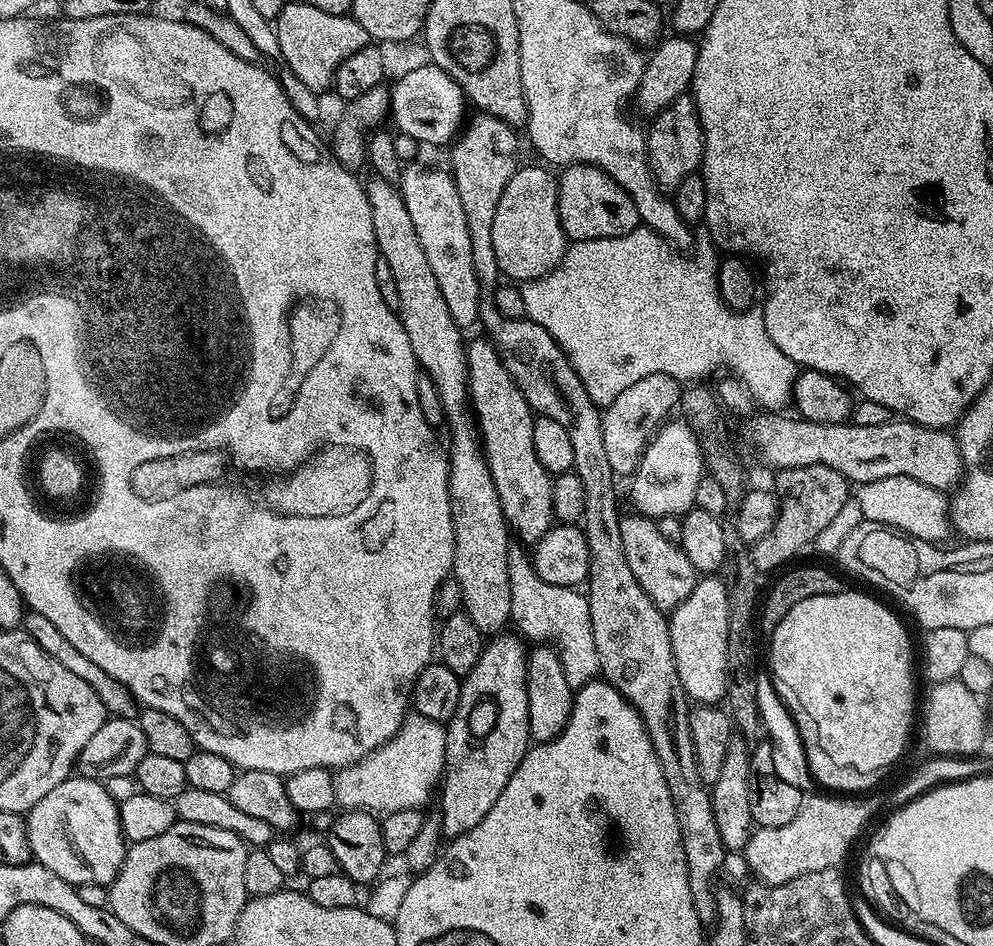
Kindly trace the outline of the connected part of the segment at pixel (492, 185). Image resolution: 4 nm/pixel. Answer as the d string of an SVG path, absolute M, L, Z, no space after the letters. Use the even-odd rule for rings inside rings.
M477 111L476 117L465 123L461 133L451 145L452 181L458 186L458 198L462 198L462 210L466 214L466 230L470 230L470 258L474 258L474 274L478 278L480 287L480 315L479 323L484 323L492 344L496 347L499 363L506 366L510 378L522 390L526 402L532 407L536 416L554 418L566 430L570 443L574 445L574 471L578 478L582 478L582 486L586 489L586 510L582 527L584 537L588 543L590 566L586 581L586 595L590 608L590 623L593 626L595 649L598 652L600 663L599 675L613 684L621 694L628 699L629 704L636 708L636 712L644 720L650 742L654 746L654 754L663 766L662 774L666 778L666 786L670 786L670 798L674 802L674 810L678 814L678 830L682 834L682 850L686 854L686 870L690 878L690 898L694 898L694 910L698 914L701 925L711 926L716 922L716 893L712 888L712 879L720 872L724 864L726 849L722 842L722 834L718 834L718 822L714 822L712 813L712 794L698 774L694 738L690 734L688 714L690 701L684 694L684 687L678 678L678 666L674 666L674 650L670 646L669 617L665 609L659 608L638 586L638 578L634 578L630 566L626 562L626 554L622 550L622 530L620 518L622 509L616 505L616 483L618 477L610 470L610 462L606 455L606 445L602 439L602 412L601 409L586 394L586 386L582 386L582 378L574 370L574 366L566 358L562 346L552 337L552 332L538 322L524 316L506 316L498 310L492 295L498 287L502 273L498 266L498 257L494 255L494 210L498 210L498 198L502 198L502 190L506 190L506 182L516 173L516 132L513 125L494 118L489 112Z

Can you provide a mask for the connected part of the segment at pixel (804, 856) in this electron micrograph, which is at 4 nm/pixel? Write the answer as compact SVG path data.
M836 794L814 795L805 795L802 806L798 806L798 814L794 814L786 826L756 828L749 835L742 857L759 883L765 886L785 884L814 870L843 865L844 855L851 850L856 835L872 816L872 804L868 800L841 798Z

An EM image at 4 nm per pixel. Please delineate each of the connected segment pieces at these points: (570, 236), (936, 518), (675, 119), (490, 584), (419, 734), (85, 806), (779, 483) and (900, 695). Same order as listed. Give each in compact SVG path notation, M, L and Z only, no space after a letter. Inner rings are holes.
M569 164L559 173L558 214L562 230L569 241L618 238L641 227L638 206L614 178L589 164Z
M895 476L878 478L878 482L866 482L855 489L854 499L858 502L864 519L878 522L885 528L895 528L907 536L939 545L950 533L949 497L941 489L914 482L914 478Z
M688 94L674 98L666 110L651 117L649 124L652 125L647 125L646 139L652 176L661 189L674 190L684 176L697 171L704 163L704 131L696 113L696 104Z
M372 178L364 184L364 193L370 202L370 222L374 222L374 238L379 259L390 266L390 274L394 274L394 286L398 290L398 315L406 330L406 338L410 338L410 350L414 350L419 371L438 386L438 398L442 398L446 429L452 441L447 441L448 454L448 489L452 499L452 517L454 518L454 562L452 576L462 586L464 607L462 611L478 626L485 637L491 638L503 633L511 621L510 612L510 579L507 569L507 548L510 541L508 520L498 498L498 490L494 486L494 478L488 469L484 450L480 447L480 434L476 421L468 403L468 366L470 357L464 349L465 333L454 322L450 310L446 306L446 298L442 298L442 290L438 286L438 278L434 278L434 270L426 258L426 250L422 250L422 242L418 242L418 230L414 226L414 218L410 218L410 210L406 210L404 195L399 187L379 178Z
M409 714L404 718L404 724L382 746L378 746L373 752L363 756L350 768L339 769L334 776L334 794L336 804L344 810L359 810L373 814L387 814L398 810L410 810L411 808L423 809L428 799L433 799L438 785L444 774L446 762L446 734L447 727L444 724L434 722L425 716Z
M75 774L62 781L42 802L38 802L26 813L28 826L28 841L32 851L32 860L46 866L58 874L58 878L66 878L66 882L75 884L102 884L111 885L124 861L126 841L124 831L120 825L120 809L117 797L107 792L105 785L98 780L91 780L85 776Z
M818 464L785 468L777 476L780 477L776 480L774 491L780 502L780 513L776 516L770 531L763 538L755 541L750 548L756 571L760 574L772 571L775 573L789 562L795 561L797 559L795 556L807 544L811 545L816 536L822 534L826 526L830 526L830 522L834 522L834 517L844 509L850 499L850 482L830 466ZM787 560L792 561L787 562Z
M845 590L798 602L798 606L778 622L770 640L770 672L780 672L780 676L796 688L796 696L804 700L804 708L816 716L824 748L828 748L836 760L856 764L856 768L876 768L876 764L880 764L885 770L891 769L908 744L912 711L918 708L918 696L916 700L912 689L912 644L903 622L874 597Z

